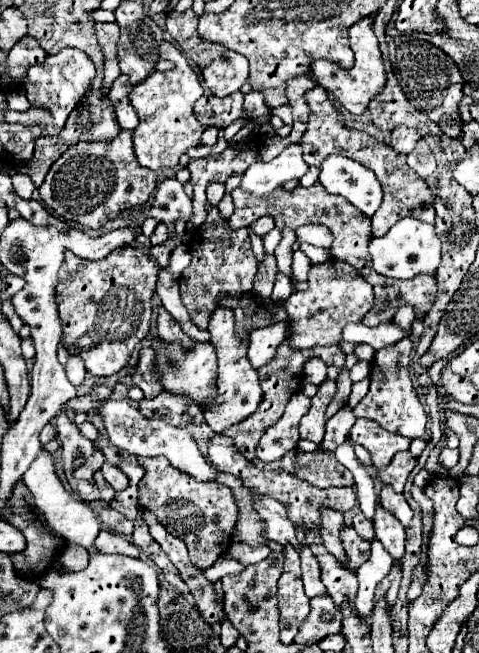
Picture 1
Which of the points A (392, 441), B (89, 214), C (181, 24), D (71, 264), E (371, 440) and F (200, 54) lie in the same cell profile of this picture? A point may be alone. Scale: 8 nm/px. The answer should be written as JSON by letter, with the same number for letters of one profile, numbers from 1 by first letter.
{"A":1,"B":2,"C":3,"D":4,"E":1,"F":3}

